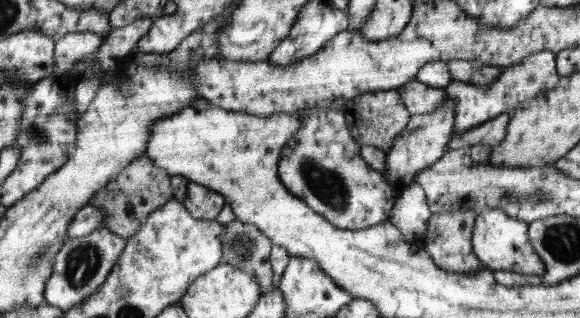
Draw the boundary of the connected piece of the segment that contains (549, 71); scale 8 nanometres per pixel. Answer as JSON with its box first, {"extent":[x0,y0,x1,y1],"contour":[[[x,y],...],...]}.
{"extent":[446,51,560,132],"contour":[[[551,51],[536,52],[526,56],[520,63],[505,67],[500,75],[488,86],[476,86],[474,82],[452,80],[446,87],[449,97],[454,100],[454,129],[466,132],[478,124],[482,124],[502,114],[510,114],[522,107],[522,102],[540,96],[556,87],[560,74],[556,69],[555,53]]]}

